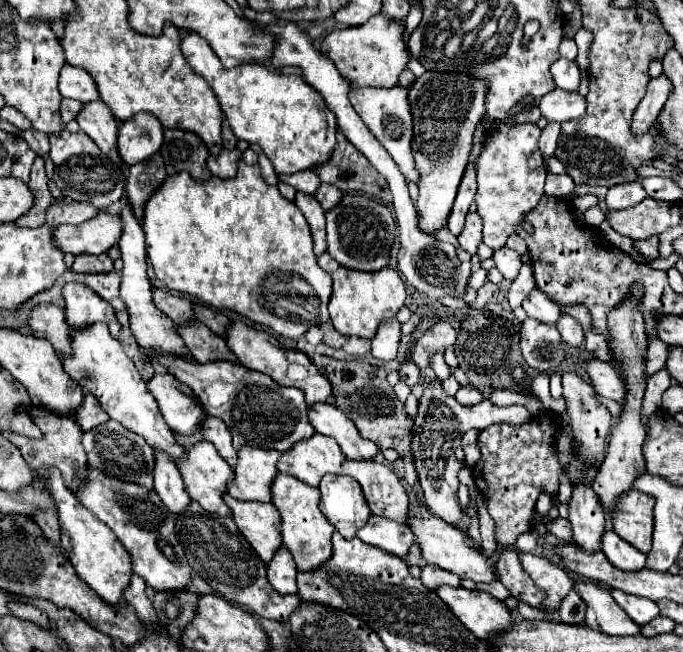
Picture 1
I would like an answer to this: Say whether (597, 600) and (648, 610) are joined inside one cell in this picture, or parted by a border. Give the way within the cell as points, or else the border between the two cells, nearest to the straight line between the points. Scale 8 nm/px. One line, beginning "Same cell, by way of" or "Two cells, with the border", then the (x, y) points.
Two cells, with the border (611, 594), (612, 598), (614, 599), (614, 602), (617, 602), (617, 605), (621, 607), (621, 609), (625, 611), (625, 613), (641, 628)

